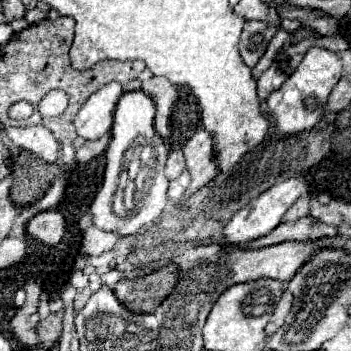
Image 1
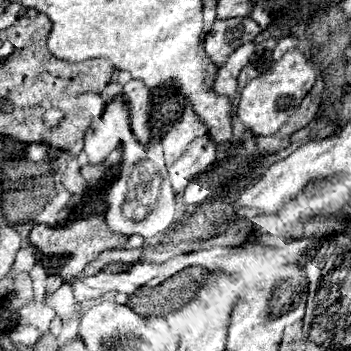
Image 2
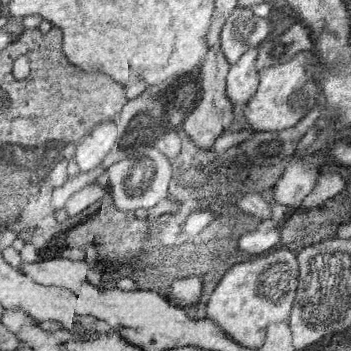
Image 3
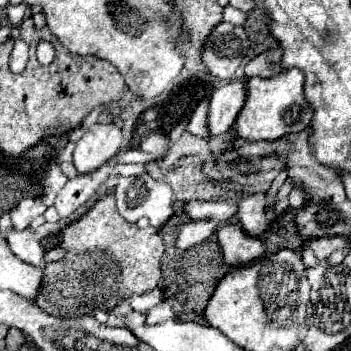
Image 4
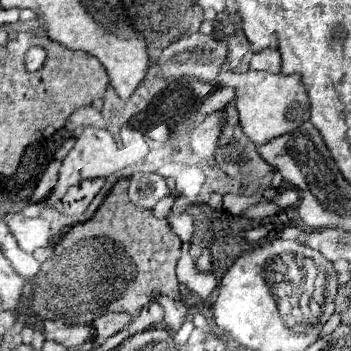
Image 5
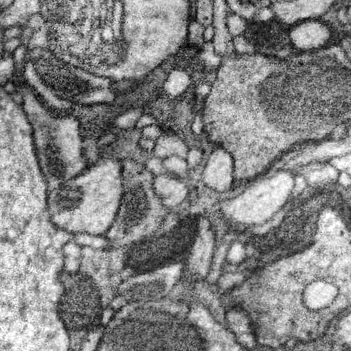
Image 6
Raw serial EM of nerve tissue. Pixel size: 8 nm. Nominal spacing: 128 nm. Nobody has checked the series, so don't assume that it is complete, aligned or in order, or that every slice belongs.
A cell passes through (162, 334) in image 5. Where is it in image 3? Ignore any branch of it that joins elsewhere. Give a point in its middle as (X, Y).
(88, 337)

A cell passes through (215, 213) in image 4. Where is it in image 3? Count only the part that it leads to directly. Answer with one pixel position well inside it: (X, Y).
(253, 204)

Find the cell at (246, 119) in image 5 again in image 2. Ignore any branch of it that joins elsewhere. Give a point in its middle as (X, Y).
(266, 104)

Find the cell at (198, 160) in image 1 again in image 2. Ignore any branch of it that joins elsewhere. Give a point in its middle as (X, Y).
(175, 142)

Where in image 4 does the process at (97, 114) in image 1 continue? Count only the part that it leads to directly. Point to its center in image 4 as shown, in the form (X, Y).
(102, 142)

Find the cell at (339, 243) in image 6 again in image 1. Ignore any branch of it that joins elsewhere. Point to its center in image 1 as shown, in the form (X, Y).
(37, 61)

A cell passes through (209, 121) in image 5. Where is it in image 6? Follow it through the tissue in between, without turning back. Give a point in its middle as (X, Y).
(170, 189)

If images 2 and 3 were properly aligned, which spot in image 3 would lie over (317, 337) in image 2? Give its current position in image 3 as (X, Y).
(299, 324)

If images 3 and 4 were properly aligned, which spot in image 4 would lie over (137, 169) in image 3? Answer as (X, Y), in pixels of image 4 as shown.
(136, 179)

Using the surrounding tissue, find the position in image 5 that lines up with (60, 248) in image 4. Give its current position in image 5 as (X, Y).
(71, 242)

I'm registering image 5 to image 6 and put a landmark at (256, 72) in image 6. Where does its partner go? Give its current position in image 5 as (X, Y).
(134, 290)

